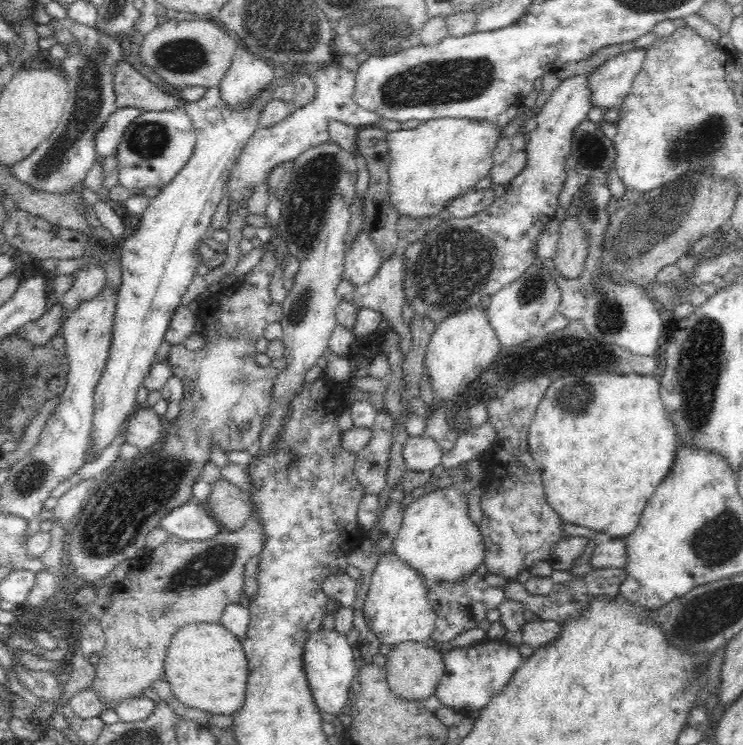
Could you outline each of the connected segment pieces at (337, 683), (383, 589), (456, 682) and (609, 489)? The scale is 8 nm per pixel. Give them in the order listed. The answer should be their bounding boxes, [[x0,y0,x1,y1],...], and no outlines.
[[303,630,356,714],[363,550,436,649],[434,637,523,711],[529,372,678,538]]

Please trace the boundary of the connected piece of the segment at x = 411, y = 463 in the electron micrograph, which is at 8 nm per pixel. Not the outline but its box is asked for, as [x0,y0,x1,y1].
[403,435,443,472]

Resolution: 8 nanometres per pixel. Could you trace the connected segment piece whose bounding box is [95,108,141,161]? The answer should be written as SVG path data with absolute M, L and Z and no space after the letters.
M120 108L108 118L95 137L96 155L99 161L115 155L126 127L140 114L138 108Z

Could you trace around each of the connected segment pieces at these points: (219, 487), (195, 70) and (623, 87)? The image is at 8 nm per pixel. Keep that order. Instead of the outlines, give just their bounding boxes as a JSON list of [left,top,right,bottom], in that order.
[[206,475,252,531],[138,17,236,89],[590,48,647,111]]

